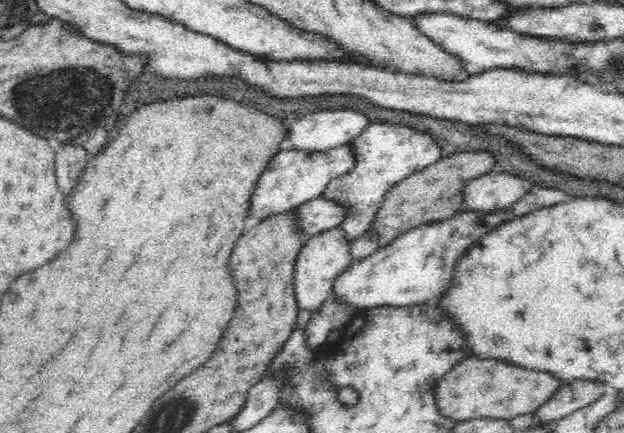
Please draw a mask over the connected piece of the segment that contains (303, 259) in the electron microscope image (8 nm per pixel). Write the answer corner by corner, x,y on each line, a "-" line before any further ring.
339,227
311,236
298,252
294,266
294,290
299,310
314,312
332,296
334,279
345,271
354,259
350,252
350,241

